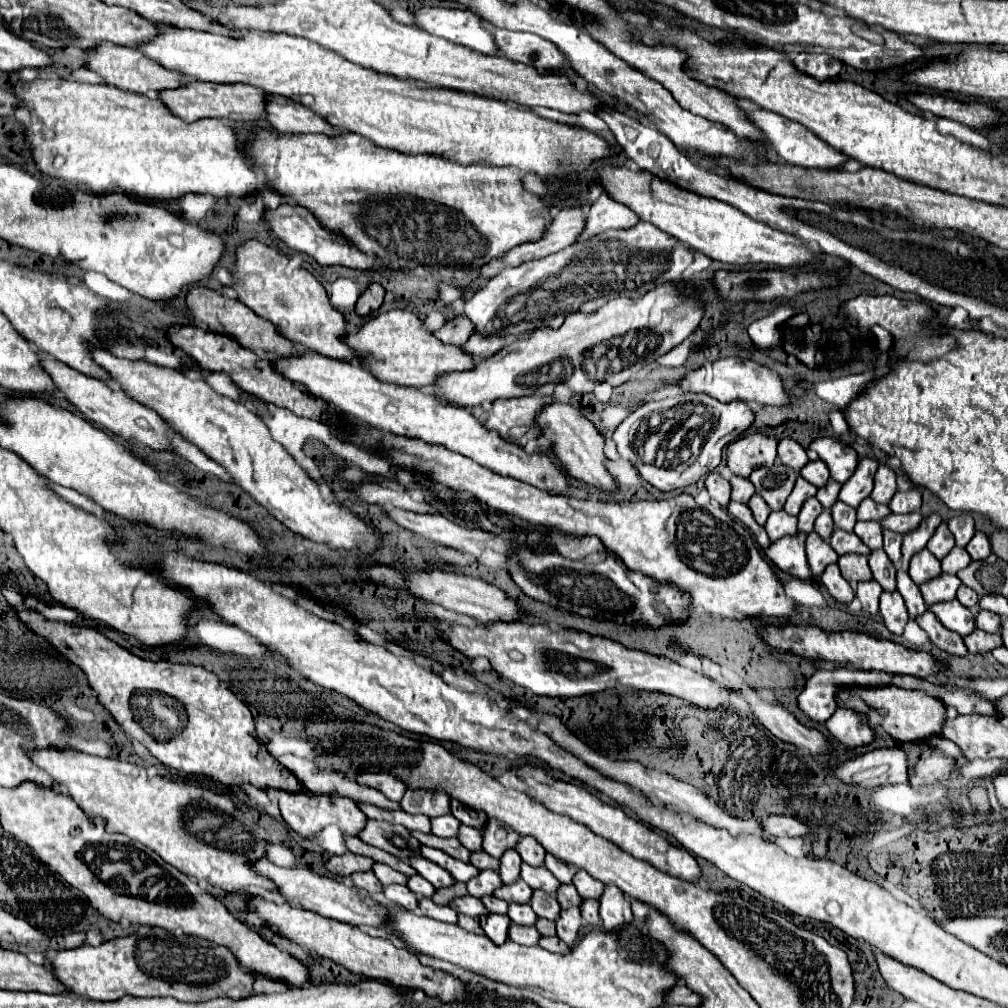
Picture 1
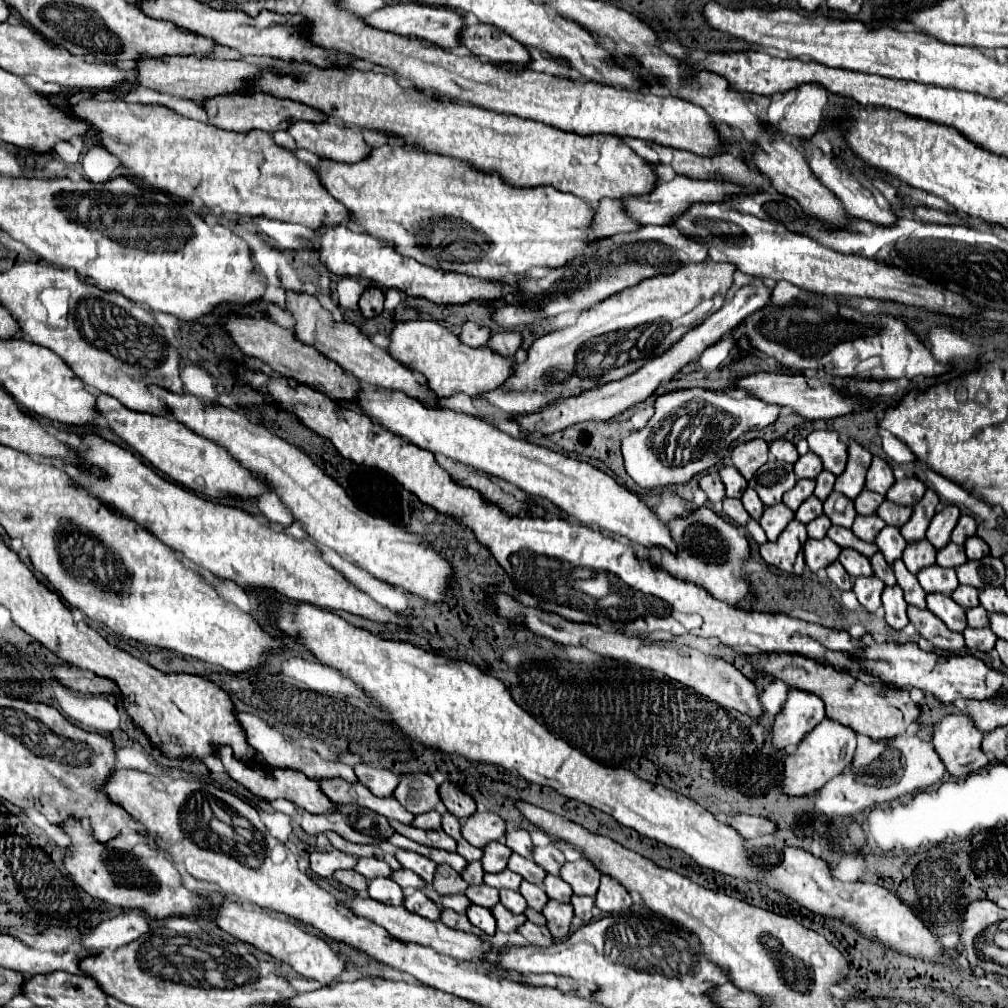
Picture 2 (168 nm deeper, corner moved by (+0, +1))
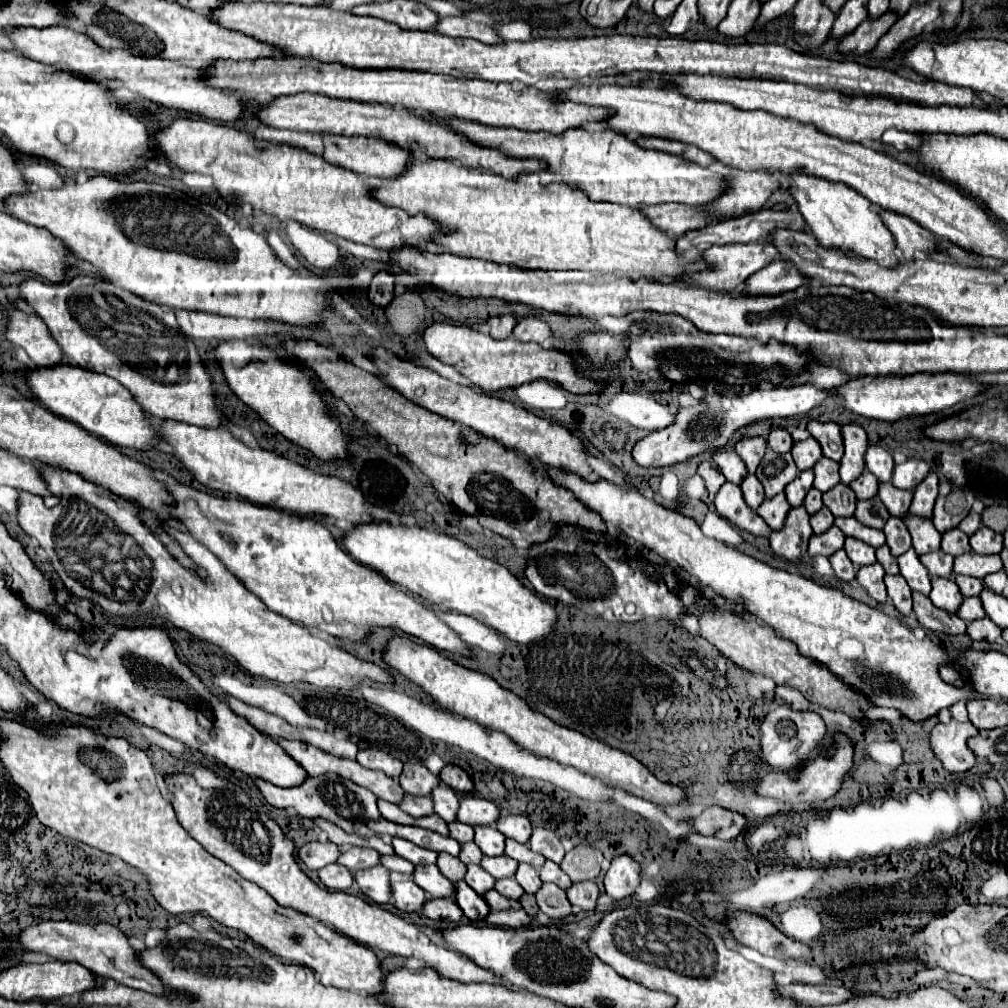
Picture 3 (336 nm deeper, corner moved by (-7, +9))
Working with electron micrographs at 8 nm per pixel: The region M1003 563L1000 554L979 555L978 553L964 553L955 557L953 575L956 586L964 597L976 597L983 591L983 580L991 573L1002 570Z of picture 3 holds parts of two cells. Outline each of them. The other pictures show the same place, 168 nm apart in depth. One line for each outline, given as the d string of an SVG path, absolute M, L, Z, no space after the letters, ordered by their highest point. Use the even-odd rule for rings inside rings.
M964 553L955 557L953 575L969 575L984 580L991 573L1002 570L1003 563L1000 554L979 555L978 553Z
M958 575L953 578L956 582L956 586L960 588L960 592L964 597L979 596L985 587L983 580L969 577L969 575Z

